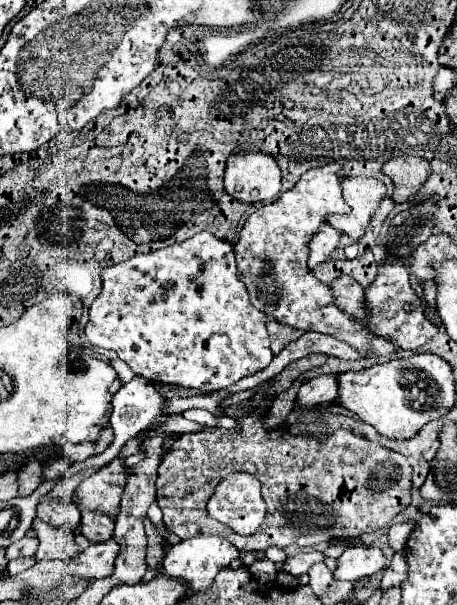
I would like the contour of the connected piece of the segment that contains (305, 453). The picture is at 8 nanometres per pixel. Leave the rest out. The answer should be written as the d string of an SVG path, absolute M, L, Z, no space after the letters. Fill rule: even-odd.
M249 415L237 419L239 429L207 429L181 435L163 457L157 477L157 503L163 511L165 527L179 539L189 539L199 533L221 535L229 539L239 551L261 551L265 547L287 547L287 545L317 545L331 539L359 537L363 533L373 533L385 529L393 517L403 513L411 503L411 465L409 461L379 443L373 443L361 435L339 429L327 439L315 439L307 435L291 435L285 429L265 431L261 415ZM231 473L251 473L261 481L261 497L267 505L267 515L259 531L249 537L239 537L223 523L211 519L205 511L207 499L215 493L221 479Z

